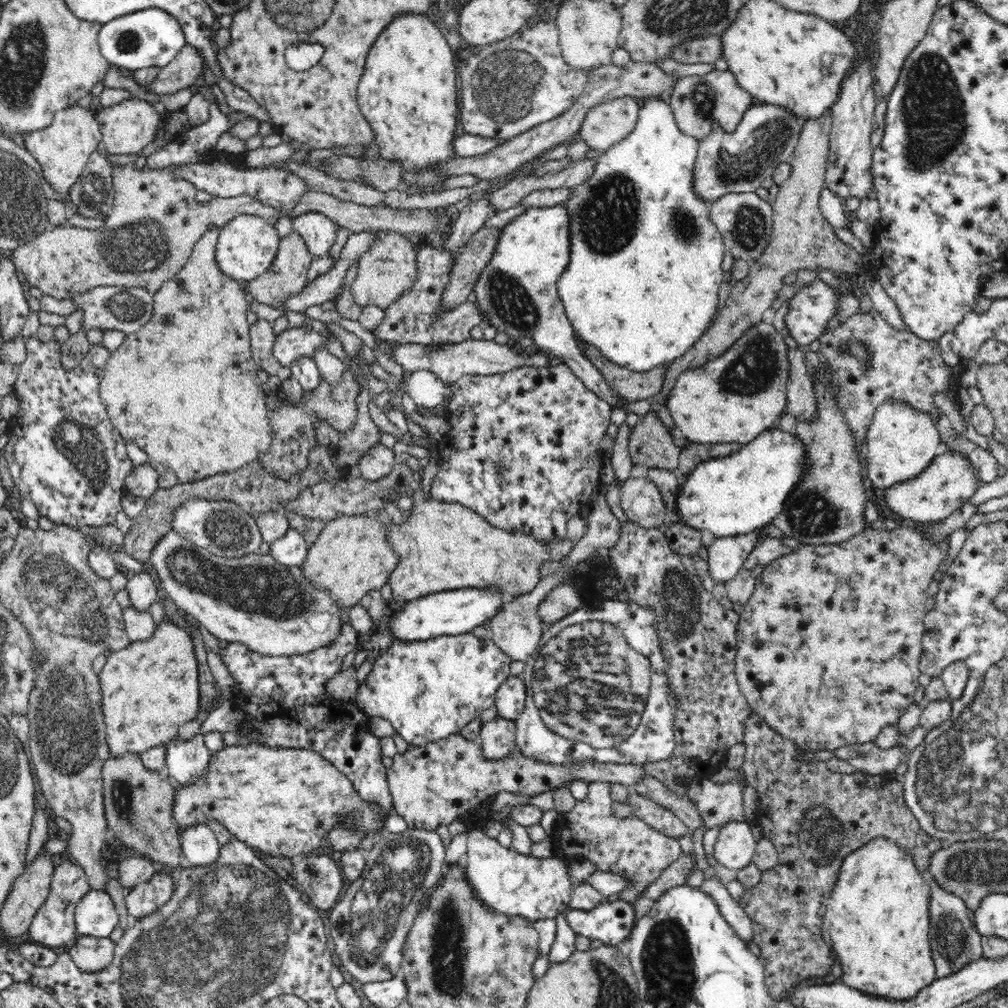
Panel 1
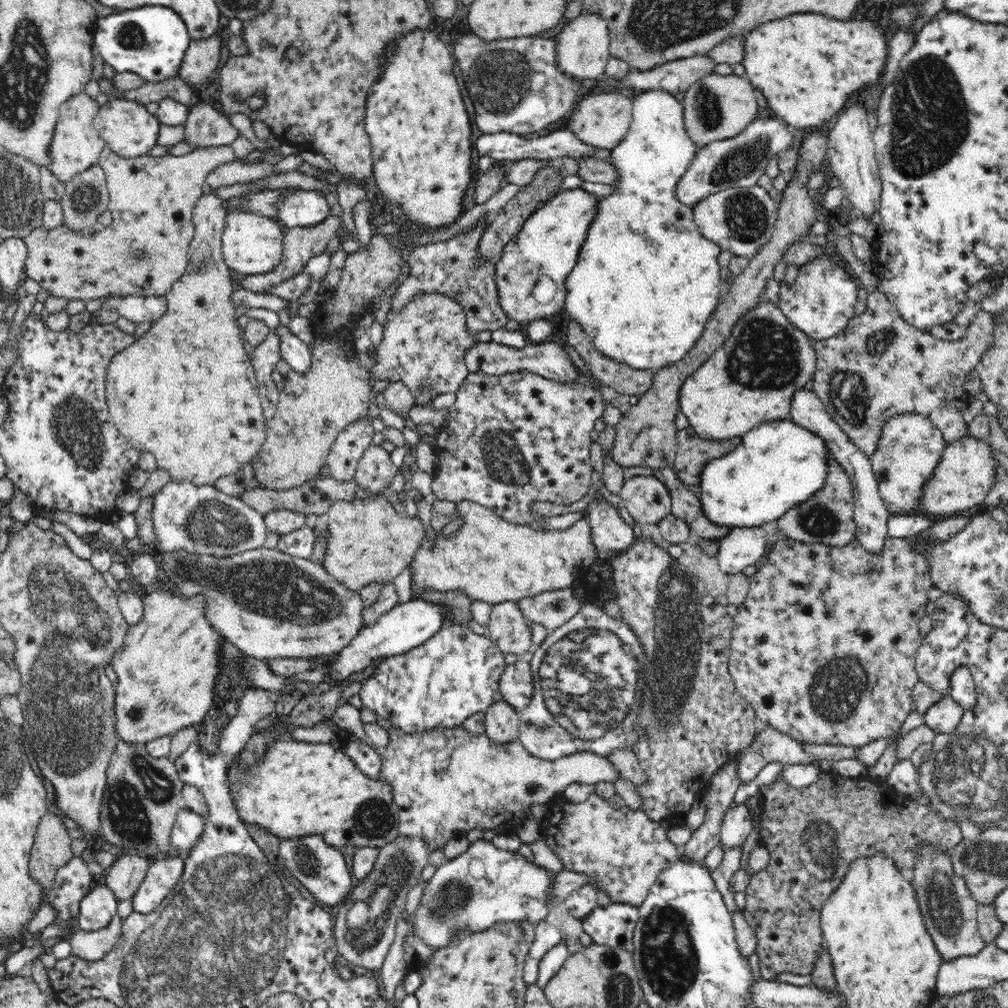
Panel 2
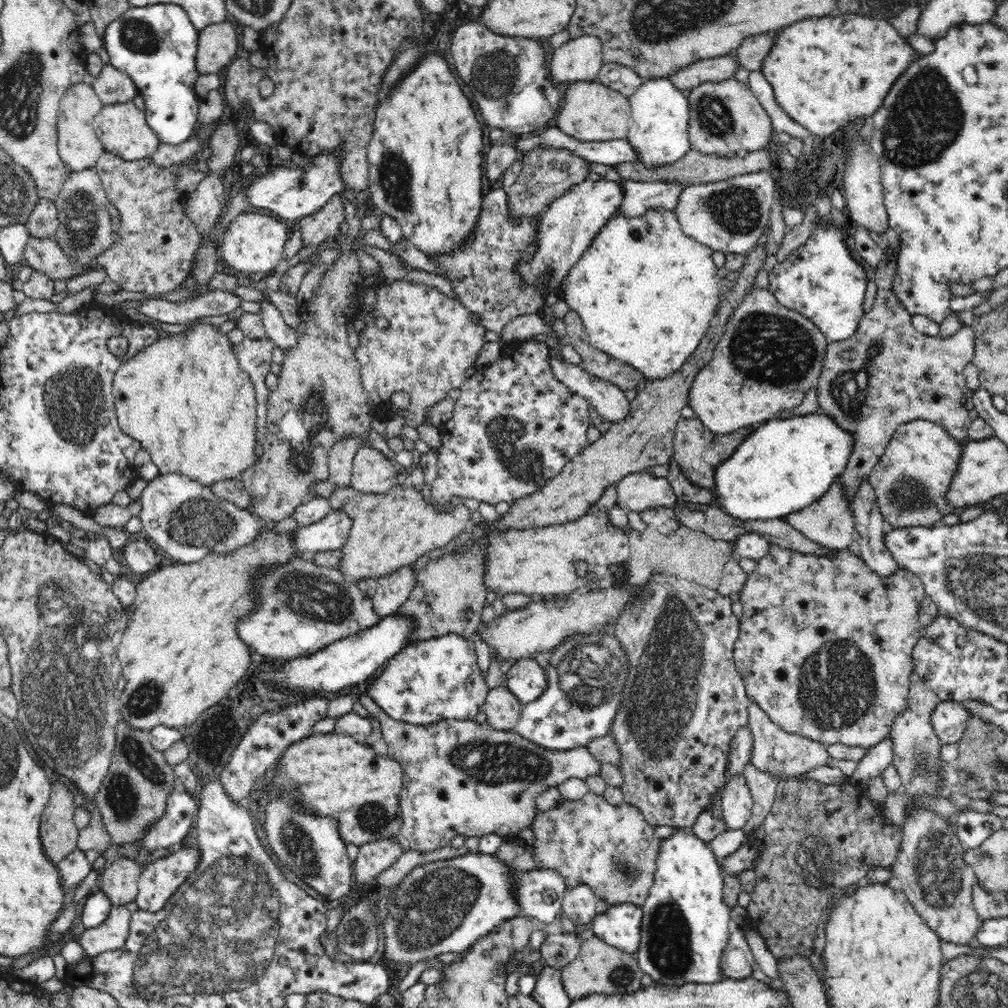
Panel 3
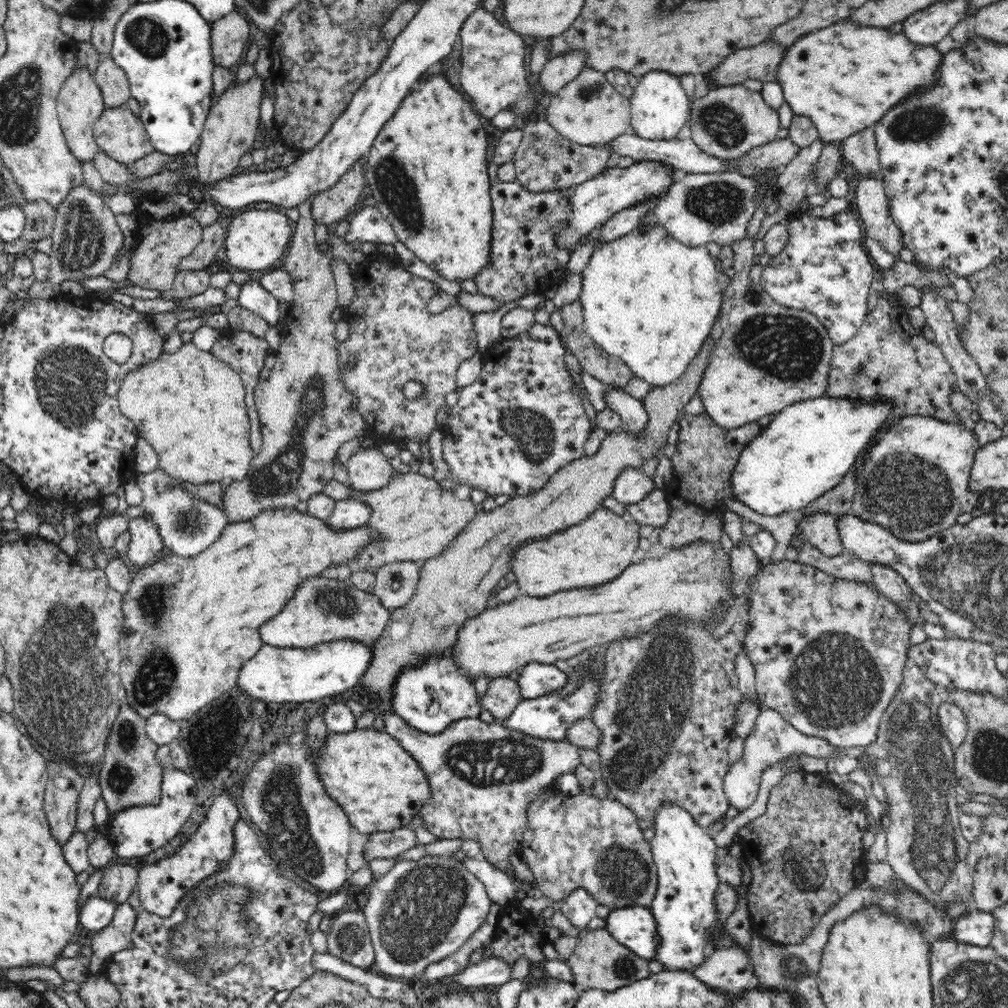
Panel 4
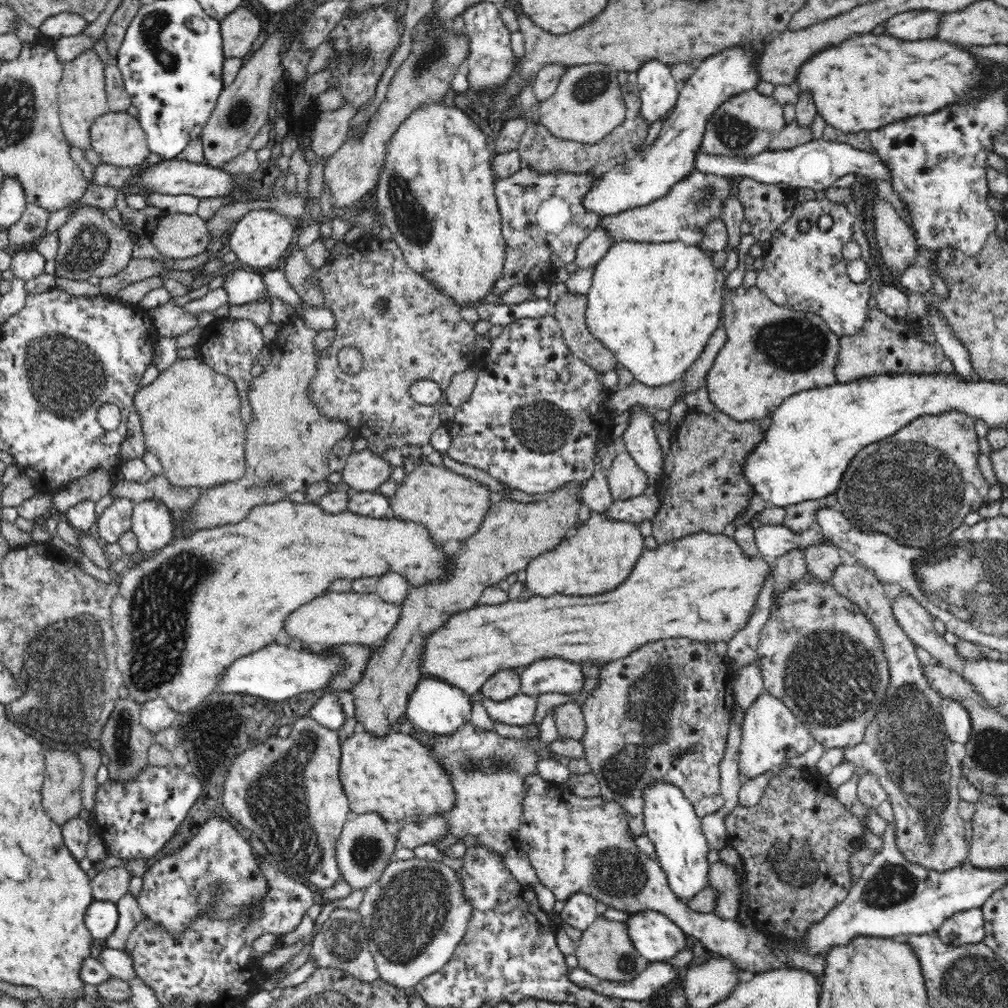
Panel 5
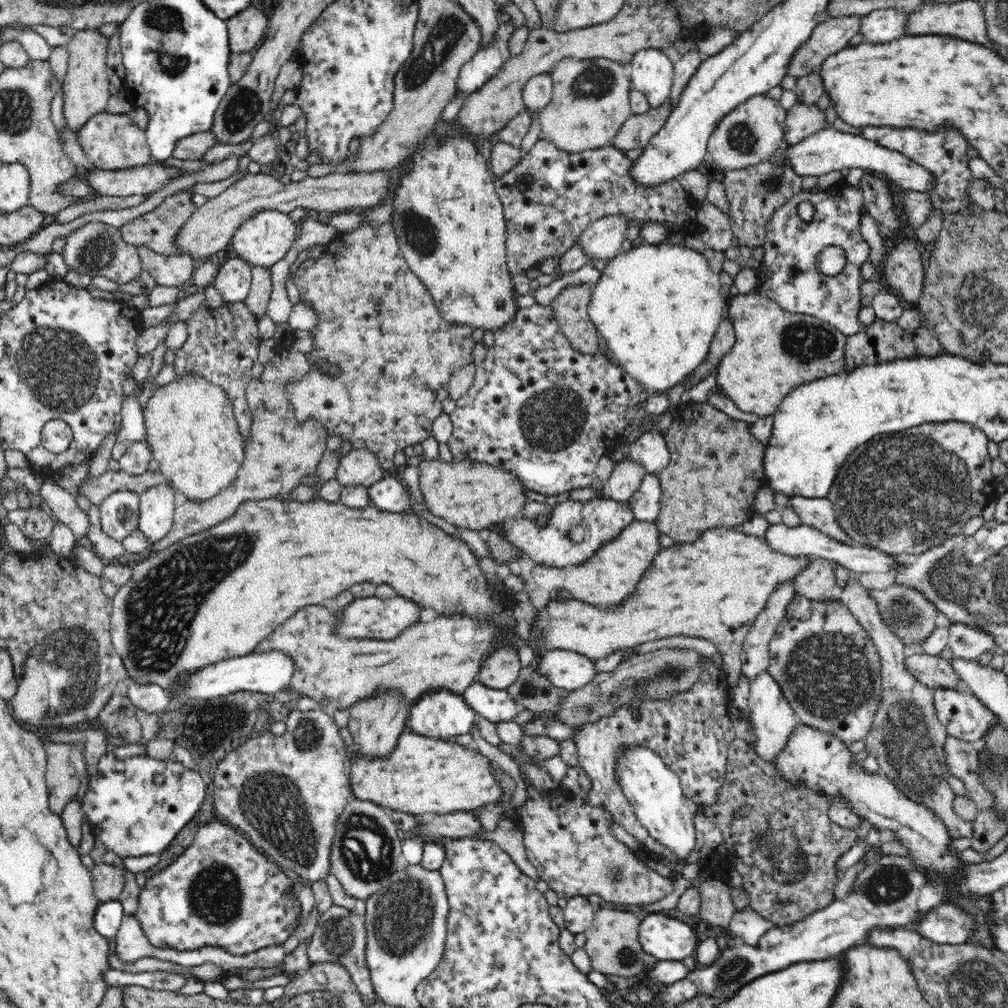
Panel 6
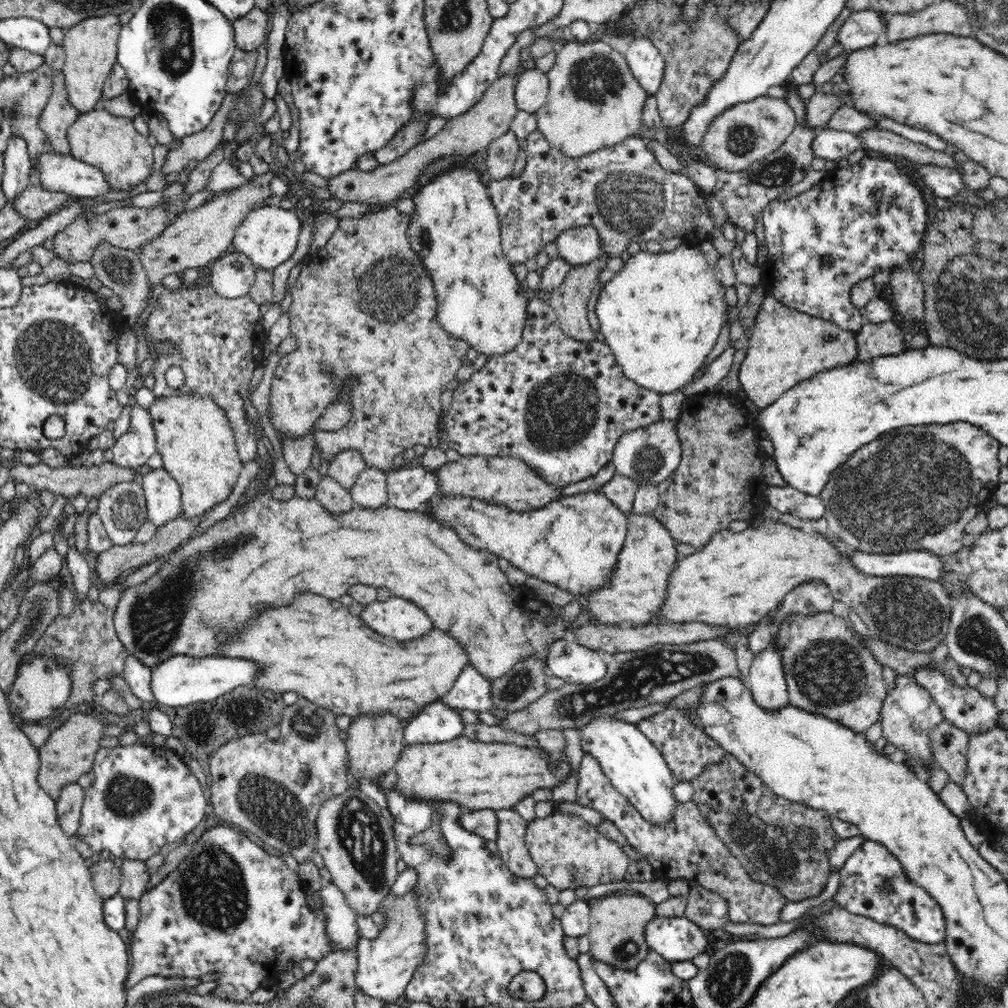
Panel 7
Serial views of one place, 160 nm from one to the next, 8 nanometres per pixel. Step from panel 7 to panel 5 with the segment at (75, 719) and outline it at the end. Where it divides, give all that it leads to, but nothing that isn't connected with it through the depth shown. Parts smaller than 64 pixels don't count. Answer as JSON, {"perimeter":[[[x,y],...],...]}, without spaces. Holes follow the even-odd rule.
{"perimeter":[[[46,750],[45,761],[41,803],[46,814],[61,828],[83,809],[83,764],[78,756],[62,750]]]}

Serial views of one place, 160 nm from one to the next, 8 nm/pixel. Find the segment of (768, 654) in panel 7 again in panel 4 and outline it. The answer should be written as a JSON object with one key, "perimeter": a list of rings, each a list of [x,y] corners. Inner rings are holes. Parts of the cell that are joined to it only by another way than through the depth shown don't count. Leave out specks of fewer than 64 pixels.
{"perimeter":[[[761,705],[761,710],[748,738],[745,738],[744,756],[736,764],[733,764],[728,774],[723,778],[723,791],[728,799],[728,806],[736,808],[738,812],[745,811],[752,806],[756,800],[759,784],[761,782],[762,770],[768,764],[774,764],[790,754],[803,754],[814,758],[827,759],[830,757],[842,756],[844,748],[832,746],[827,740],[818,737],[806,736],[794,729],[789,722],[786,722],[776,711]]]}

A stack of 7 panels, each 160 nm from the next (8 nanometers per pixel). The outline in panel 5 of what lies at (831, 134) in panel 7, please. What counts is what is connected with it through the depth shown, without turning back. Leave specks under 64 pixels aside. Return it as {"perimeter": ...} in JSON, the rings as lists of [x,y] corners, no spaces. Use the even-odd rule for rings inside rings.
{"perimeter":[[[823,138],[790,150],[766,150],[754,156],[740,158],[708,154],[702,150],[696,150],[693,170],[725,177],[743,176],[766,184],[785,184],[795,190],[809,188],[815,193],[826,191],[838,178],[842,178],[846,174],[856,174],[856,172],[874,179],[890,179],[890,169],[880,161],[876,152],[866,153],[866,151],[858,150],[848,144],[842,144],[838,140],[826,142]]]}

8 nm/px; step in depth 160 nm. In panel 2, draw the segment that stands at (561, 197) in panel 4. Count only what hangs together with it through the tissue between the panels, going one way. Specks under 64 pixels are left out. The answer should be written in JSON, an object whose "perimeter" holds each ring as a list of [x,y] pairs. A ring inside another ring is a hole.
{"perimeter":[[[486,224],[483,227],[477,227],[468,231],[465,234],[454,236],[445,241],[436,243],[427,243],[425,245],[418,245],[408,250],[406,262],[408,263],[408,276],[404,278],[402,284],[394,290],[394,294],[390,297],[390,310],[400,312],[416,295],[440,293],[446,295],[456,301],[460,308],[466,313],[466,331],[476,333],[481,330],[498,330],[503,328],[504,324],[508,322],[508,315],[500,309],[498,303],[498,295],[496,295],[496,283],[494,282],[494,263],[486,261],[481,265],[474,263],[474,256],[476,256],[476,246],[478,240],[482,236],[482,232],[486,230]]]}

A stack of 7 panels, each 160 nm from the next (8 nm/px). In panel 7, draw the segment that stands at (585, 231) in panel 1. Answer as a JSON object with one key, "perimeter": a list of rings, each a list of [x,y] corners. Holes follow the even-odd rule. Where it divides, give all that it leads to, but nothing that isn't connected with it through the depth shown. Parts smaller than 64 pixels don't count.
{"perimeter":[[[638,36],[630,42],[624,55],[640,87],[648,96],[655,96],[665,74],[664,58],[655,44],[646,37]],[[685,244],[671,251],[659,251],[657,253],[650,253],[643,247],[641,251],[638,251],[633,256],[624,257],[622,269],[616,272],[601,288],[595,304],[595,313],[601,324],[601,332],[602,336],[604,336],[605,343],[609,346],[610,351],[612,351],[612,354],[621,366],[623,373],[642,388],[653,390],[661,395],[670,394],[678,390],[680,386],[684,386],[686,382],[694,379],[694,374],[704,364],[706,356],[712,352],[712,348],[714,348],[714,344],[718,340],[718,334],[720,334],[720,329],[724,322],[724,314],[726,314],[726,310],[729,308],[724,296],[726,289],[727,287],[719,281],[714,269],[708,264],[705,254],[698,245]]]}

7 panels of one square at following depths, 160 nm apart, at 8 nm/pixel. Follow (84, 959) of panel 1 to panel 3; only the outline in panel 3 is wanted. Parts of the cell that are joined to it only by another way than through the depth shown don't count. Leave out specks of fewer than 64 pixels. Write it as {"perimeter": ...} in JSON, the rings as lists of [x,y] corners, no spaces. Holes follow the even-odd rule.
{"perimeter":[[[124,905],[112,906],[108,919],[100,926],[82,929],[77,941],[84,953],[90,957],[123,948],[129,936],[130,920],[130,910]]]}

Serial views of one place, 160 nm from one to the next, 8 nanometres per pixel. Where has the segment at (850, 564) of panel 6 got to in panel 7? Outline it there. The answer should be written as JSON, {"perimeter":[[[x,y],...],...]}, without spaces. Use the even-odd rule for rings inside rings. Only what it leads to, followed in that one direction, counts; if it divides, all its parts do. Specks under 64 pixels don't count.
{"perimeter":[[[926,550],[899,554],[877,554],[856,551],[850,555],[850,563],[866,576],[922,577],[938,581],[942,574],[941,557]]]}

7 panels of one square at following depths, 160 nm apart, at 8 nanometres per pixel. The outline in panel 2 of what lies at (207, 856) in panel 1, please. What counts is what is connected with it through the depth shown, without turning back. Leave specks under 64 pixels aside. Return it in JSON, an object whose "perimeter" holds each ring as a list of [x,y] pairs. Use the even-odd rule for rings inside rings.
{"perimeter":[[[181,809],[171,832],[172,846],[190,853],[195,844],[203,837],[206,828],[205,821],[200,814],[192,810]]]}

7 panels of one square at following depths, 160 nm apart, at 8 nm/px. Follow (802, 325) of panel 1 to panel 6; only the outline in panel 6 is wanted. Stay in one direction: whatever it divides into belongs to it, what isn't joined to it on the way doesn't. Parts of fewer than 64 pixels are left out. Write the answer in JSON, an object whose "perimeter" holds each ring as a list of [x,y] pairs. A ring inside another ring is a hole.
{"perimeter":[[[865,173],[861,179],[858,188],[853,188],[844,182],[840,186],[840,196],[826,196],[824,193],[814,193],[812,200],[812,191],[801,190],[796,196],[793,196],[776,214],[768,221],[766,225],[765,243],[763,244],[763,259],[757,271],[757,288],[760,293],[766,296],[769,300],[776,301],[782,309],[796,314],[808,314],[819,318],[820,320],[830,323],[836,327],[842,334],[847,337],[856,334],[862,326],[862,322],[858,319],[858,313],[861,308],[861,284],[863,282],[860,276],[860,266],[868,260],[868,252],[870,246],[860,235],[860,211],[862,208],[868,210],[868,214],[875,218],[881,237],[884,240],[892,240],[894,236],[900,234],[898,230],[902,230],[902,220],[900,216],[894,212],[892,202],[892,190],[885,180],[880,176],[872,173]],[[801,202],[811,202],[814,204],[816,212],[811,222],[804,223],[797,215],[797,205]],[[827,246],[837,246],[846,251],[847,261],[840,274],[824,274],[817,265],[817,258],[821,250]]]}

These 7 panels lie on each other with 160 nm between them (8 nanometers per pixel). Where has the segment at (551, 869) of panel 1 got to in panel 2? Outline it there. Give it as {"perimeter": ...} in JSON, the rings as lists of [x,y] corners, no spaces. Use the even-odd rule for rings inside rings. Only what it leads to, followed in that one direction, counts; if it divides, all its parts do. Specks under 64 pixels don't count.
{"perimeter":[[[487,839],[470,842],[467,850],[436,869],[414,917],[416,937],[432,949],[446,946],[457,931],[488,930],[501,921],[540,923],[552,909],[555,878],[519,851],[502,850]]]}

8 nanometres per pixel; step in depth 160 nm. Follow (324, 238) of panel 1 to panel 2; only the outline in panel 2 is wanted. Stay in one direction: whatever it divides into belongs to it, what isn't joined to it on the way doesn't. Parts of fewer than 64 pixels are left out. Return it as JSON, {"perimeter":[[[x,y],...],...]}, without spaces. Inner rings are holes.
{"perimeter":[[[300,188],[280,204],[280,220],[287,228],[319,225],[330,216],[330,208],[324,196],[318,192],[306,192]]]}

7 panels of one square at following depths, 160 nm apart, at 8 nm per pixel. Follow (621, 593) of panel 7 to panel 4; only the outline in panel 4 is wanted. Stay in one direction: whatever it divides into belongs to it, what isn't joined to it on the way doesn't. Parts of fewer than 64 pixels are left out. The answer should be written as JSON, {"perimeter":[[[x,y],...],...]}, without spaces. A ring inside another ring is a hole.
{"perimeter":[[[602,505],[578,524],[550,534],[546,536],[547,538],[518,546],[510,560],[510,571],[515,575],[515,582],[522,594],[538,598],[549,597],[560,591],[606,584],[631,565],[630,560],[639,550],[640,526],[641,524],[634,519],[627,516],[621,517]]]}

